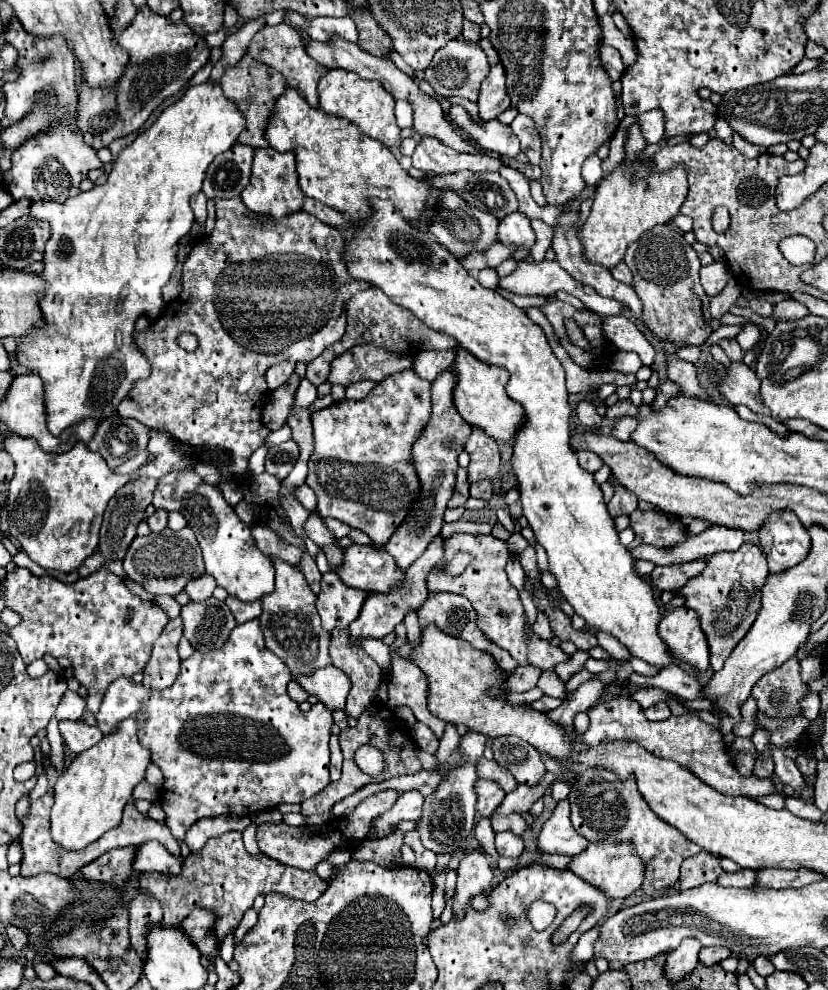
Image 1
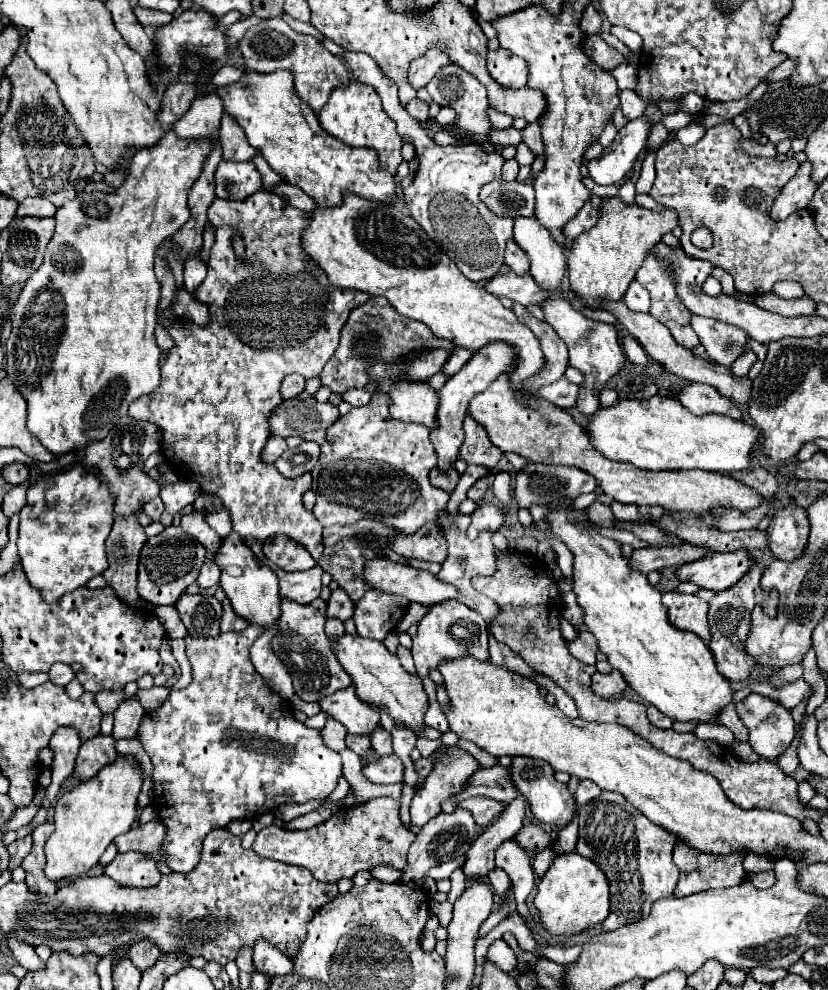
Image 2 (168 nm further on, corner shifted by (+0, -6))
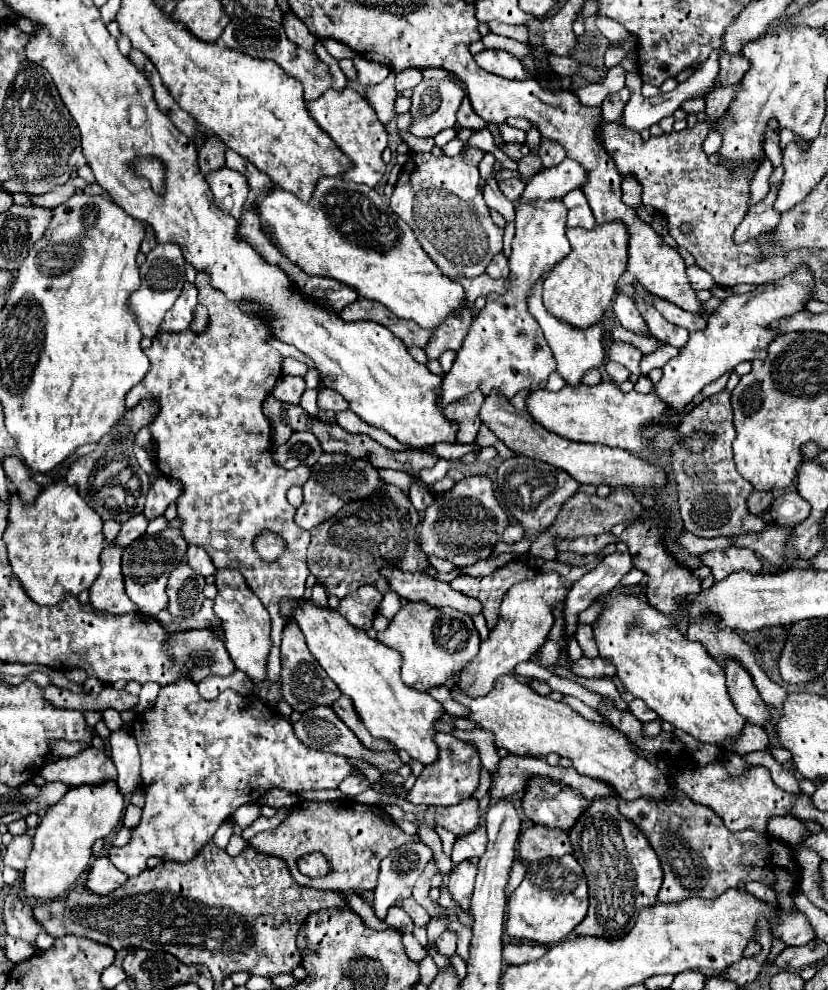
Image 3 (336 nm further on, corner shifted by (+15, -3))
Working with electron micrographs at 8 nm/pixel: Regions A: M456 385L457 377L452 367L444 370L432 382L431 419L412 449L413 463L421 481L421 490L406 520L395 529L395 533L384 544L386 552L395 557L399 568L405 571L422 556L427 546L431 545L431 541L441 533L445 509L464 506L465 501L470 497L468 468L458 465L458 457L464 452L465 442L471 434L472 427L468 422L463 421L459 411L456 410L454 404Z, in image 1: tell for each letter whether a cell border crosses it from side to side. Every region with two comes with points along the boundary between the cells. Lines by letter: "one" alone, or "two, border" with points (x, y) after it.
A: two, border (459, 466), (455, 471), (454, 484), (448, 499), (448, 506)

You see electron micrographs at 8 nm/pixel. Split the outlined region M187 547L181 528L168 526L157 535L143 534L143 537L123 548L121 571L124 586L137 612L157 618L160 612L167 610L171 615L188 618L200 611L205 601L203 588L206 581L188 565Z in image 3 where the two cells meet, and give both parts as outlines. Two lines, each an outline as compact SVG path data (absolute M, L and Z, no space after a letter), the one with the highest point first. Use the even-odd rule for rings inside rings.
M168 526L167 529L161 531L157 535L146 535L136 539L128 547L123 548L121 558L121 571L126 590L126 595L134 605L136 605L137 612L149 615L152 618L157 618L158 614L163 610L167 610L169 598L166 592L168 578L176 566L180 565L186 559L188 543L184 539L181 528Z
M183 560L168 578L166 592L169 603L167 611L177 617L190 617L200 611L205 595L203 588L206 585L204 576L193 572L187 560Z

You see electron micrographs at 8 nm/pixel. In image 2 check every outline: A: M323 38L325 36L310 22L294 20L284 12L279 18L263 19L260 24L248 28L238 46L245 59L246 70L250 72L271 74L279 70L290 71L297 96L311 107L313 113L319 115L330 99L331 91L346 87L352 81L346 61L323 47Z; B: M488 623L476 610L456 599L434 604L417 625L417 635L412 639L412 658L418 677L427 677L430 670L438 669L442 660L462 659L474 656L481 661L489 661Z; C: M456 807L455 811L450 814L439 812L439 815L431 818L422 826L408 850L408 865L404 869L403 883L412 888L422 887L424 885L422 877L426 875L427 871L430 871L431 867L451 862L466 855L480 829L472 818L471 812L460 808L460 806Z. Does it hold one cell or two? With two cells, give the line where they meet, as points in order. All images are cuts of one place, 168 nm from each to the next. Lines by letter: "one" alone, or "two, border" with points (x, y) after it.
A: two, border (280, 17), (295, 30), (310, 34), (320, 42)
B: one
C: one

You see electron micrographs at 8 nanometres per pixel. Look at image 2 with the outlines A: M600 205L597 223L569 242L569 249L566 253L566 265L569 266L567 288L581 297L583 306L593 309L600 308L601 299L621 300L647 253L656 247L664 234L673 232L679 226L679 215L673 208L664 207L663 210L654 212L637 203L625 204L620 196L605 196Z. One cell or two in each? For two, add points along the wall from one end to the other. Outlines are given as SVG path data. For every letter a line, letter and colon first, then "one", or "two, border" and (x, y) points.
A: one

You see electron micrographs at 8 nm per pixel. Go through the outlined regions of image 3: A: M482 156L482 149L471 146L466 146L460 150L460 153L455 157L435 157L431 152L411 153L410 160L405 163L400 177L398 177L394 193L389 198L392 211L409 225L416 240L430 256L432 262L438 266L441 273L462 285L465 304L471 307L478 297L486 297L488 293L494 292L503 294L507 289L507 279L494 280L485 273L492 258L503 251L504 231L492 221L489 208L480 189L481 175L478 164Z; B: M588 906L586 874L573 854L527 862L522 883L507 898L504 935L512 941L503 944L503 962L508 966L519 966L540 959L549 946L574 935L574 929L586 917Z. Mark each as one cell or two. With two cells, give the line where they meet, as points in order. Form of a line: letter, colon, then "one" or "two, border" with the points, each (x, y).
A: two, border (484, 273), (473, 277), (457, 276), (454, 279)
B: two, border (512, 940), (533, 941), (548, 946)

